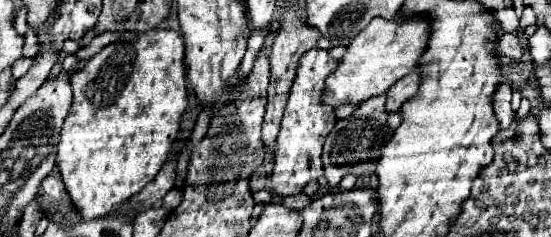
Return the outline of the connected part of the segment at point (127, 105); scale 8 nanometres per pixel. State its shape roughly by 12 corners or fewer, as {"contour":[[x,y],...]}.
{"contour":[[123,33],[71,77],[55,163],[83,221],[155,177],[183,39]]}

